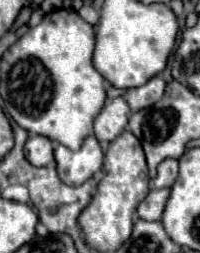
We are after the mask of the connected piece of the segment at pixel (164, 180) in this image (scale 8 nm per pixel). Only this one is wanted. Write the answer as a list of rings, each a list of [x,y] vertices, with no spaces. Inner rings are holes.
[[[163,160],[157,166],[157,178],[153,180],[155,188],[171,188],[177,178],[177,160]]]

